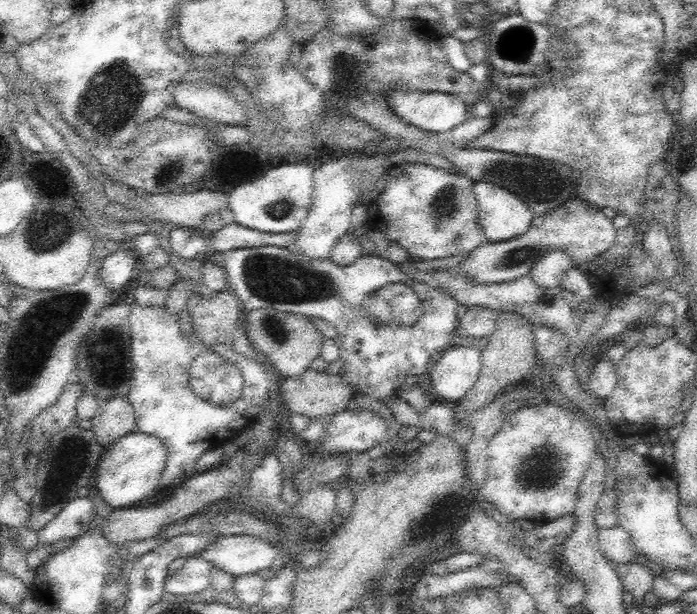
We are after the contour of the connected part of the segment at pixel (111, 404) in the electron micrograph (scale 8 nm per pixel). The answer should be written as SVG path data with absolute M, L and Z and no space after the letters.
M116 396L100 401L98 412L91 421L91 431L95 439L106 449L122 436L136 431L134 409L126 397Z

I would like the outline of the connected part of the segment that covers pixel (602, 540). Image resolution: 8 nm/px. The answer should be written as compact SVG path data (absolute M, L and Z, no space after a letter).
M618 525L614 528L599 528L598 536L598 550L610 562L630 562L634 556L638 556L638 550L634 549L628 532Z

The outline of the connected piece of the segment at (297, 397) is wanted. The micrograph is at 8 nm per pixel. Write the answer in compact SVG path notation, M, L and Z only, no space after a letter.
M308 367L300 376L285 377L284 379L281 387L284 408L288 408L294 414L308 416L311 420L342 412L348 401L353 399L354 392L342 380L340 373L327 374L326 370L318 372Z

